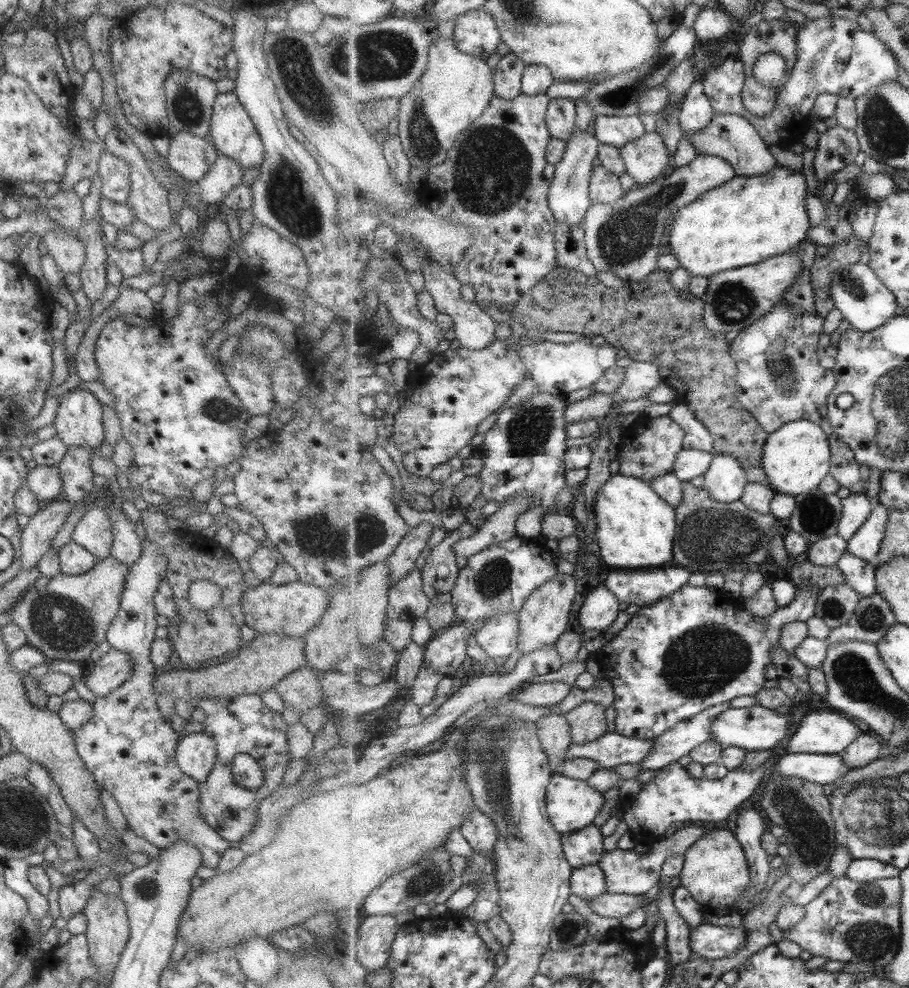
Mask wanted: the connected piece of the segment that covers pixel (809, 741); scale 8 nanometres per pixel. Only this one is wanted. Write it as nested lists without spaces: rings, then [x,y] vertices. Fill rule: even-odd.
[[[834,710],[807,713],[788,742],[787,753],[836,755],[845,752],[863,732]]]

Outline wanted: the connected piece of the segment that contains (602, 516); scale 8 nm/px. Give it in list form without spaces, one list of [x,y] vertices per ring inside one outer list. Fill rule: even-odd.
[[[615,474],[603,486],[596,503],[599,555],[608,568],[650,568],[673,562],[677,540],[677,511],[652,487],[633,476]]]

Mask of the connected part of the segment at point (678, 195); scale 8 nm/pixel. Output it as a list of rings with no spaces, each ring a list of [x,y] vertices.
[[[699,154],[699,156],[681,168],[674,168],[664,176],[658,177],[651,184],[638,186],[613,202],[613,204],[592,204],[584,218],[586,228],[586,247],[588,257],[597,271],[611,272],[625,282],[643,281],[657,270],[659,248],[665,231],[671,228],[679,211],[688,204],[695,202],[702,194],[709,192],[737,176],[737,171],[731,163],[720,156]]]

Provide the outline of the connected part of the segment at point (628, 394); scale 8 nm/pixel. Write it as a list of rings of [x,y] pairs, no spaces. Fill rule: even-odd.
[[[633,360],[633,363],[626,367],[626,370],[625,379],[616,392],[617,398],[623,401],[645,398],[661,382],[664,382],[659,367],[653,363]]]

